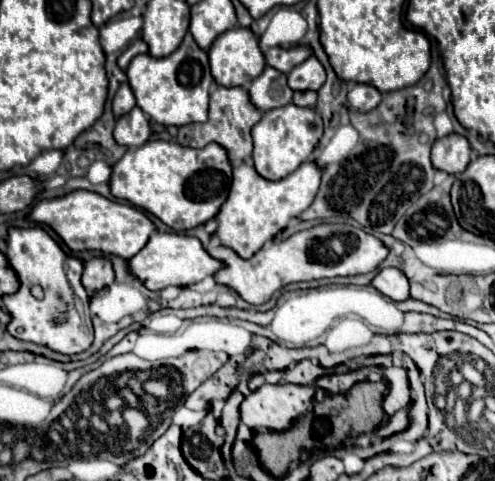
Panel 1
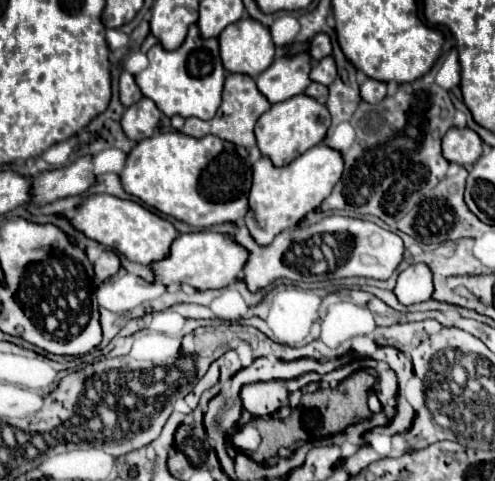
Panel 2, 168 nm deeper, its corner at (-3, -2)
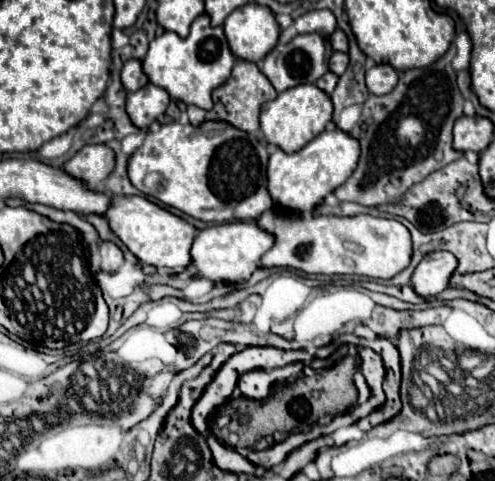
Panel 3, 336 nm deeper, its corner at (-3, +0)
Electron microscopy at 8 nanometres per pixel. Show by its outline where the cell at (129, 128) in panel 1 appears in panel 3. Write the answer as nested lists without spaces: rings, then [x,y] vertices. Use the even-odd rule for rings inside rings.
[[[147,84],[127,96],[127,114],[137,128],[147,130],[165,112],[169,102],[171,98],[163,88]]]

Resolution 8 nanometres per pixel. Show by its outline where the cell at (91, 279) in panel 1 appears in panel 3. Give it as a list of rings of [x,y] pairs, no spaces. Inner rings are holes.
[[[101,242],[101,270],[115,272],[123,264],[123,252],[113,242]]]

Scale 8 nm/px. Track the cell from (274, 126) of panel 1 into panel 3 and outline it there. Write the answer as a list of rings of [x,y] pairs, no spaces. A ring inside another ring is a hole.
[[[301,84],[301,86],[289,88],[287,92],[277,94],[275,100],[263,104],[261,132],[265,134],[265,140],[269,144],[275,144],[283,152],[291,154],[303,148],[307,142],[311,142],[317,134],[321,134],[331,122],[331,116],[333,116],[331,98],[323,90],[319,90],[315,84]]]

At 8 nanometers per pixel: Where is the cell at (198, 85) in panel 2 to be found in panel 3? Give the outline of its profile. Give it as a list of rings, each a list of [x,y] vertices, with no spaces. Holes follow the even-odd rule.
[[[201,14],[193,24],[187,38],[179,38],[175,32],[163,32],[149,44],[149,52],[143,58],[143,72],[151,84],[169,92],[171,100],[211,110],[211,92],[227,82],[235,56],[231,54],[223,28],[213,28],[207,14]]]

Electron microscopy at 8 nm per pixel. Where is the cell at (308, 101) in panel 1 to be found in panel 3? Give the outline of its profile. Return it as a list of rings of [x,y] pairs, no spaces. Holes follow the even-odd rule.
[[[327,72],[325,76],[321,76],[321,78],[315,82],[315,86],[321,88],[325,94],[331,94],[333,88],[335,88],[335,84],[337,84],[337,76],[335,76],[333,72]]]

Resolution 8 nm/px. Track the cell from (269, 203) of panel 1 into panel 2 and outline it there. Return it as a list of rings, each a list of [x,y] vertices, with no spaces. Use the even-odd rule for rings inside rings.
[[[317,144],[297,156],[287,166],[273,166],[269,158],[259,158],[253,164],[253,186],[249,192],[249,214],[247,224],[251,226],[251,236],[261,244],[267,246],[273,242],[273,238],[289,230],[291,226],[297,226],[301,218],[319,208],[319,204],[331,194],[335,182],[339,182],[343,174],[343,156],[339,150],[329,148],[327,144]]]

